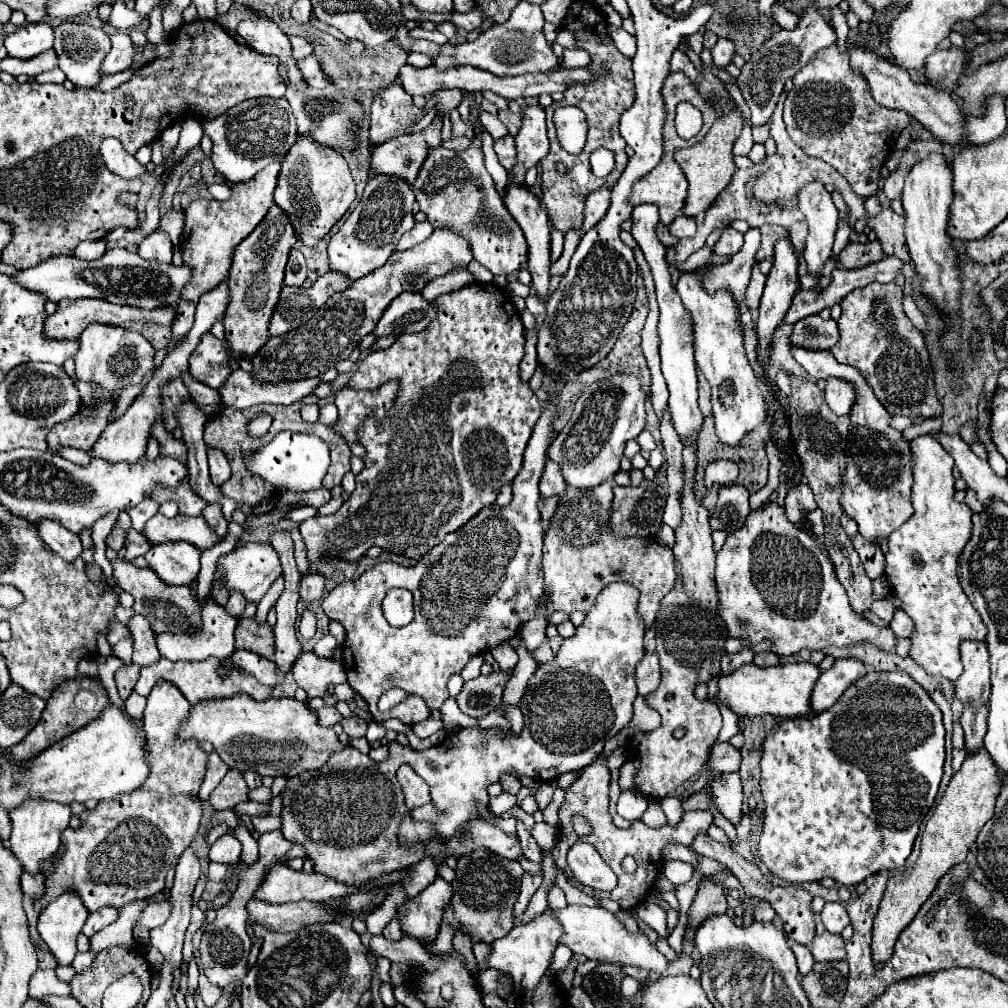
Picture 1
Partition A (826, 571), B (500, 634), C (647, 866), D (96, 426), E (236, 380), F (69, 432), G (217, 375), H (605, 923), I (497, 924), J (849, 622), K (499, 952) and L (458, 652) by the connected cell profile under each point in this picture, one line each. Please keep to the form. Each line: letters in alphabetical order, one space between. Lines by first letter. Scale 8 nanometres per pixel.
A J
B L
C
D F
E
G
H
I
K

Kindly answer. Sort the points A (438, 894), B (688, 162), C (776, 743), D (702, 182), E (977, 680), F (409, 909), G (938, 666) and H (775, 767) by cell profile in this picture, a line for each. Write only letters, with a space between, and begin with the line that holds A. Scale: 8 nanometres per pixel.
A F
B D
C H
E
G

